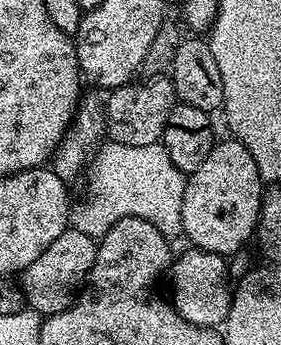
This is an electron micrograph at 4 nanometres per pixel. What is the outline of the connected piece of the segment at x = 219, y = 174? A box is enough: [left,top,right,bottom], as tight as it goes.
[181,140,265,256]

